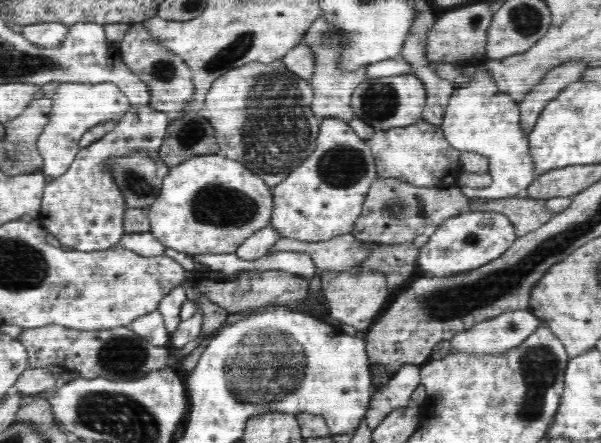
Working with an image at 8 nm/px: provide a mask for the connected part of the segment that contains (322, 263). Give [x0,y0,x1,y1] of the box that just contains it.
[271,233,371,271]

